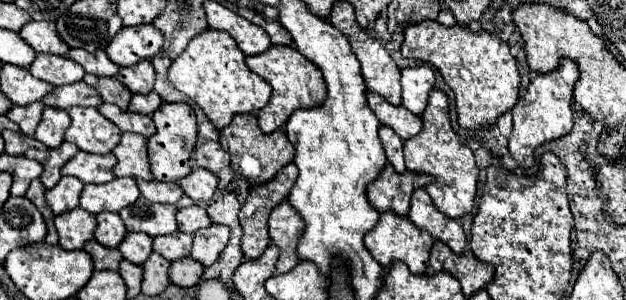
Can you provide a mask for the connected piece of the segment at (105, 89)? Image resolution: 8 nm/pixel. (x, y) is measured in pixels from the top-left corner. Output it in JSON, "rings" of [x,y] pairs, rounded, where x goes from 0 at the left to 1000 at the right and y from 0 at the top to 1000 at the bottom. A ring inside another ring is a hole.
{"rings":[[[136,250],[133,270],[139,270],[145,290],[152,290],[158,303],[158,317],[165,323],[168,343],[181,343],[193,363],[203,363],[206,330],[209,330],[209,303],[193,283],[184,257],[155,257],[155,250]]]}

